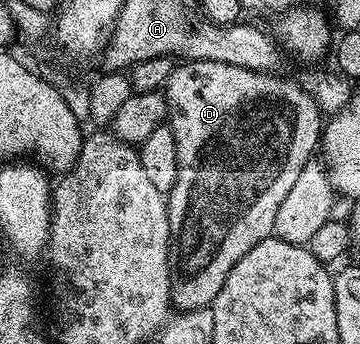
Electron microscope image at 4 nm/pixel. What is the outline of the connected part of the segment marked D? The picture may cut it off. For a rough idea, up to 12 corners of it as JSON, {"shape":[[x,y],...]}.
{"shape":[[184,61],[162,92],[171,304],[207,309],[322,141],[275,72]]}

